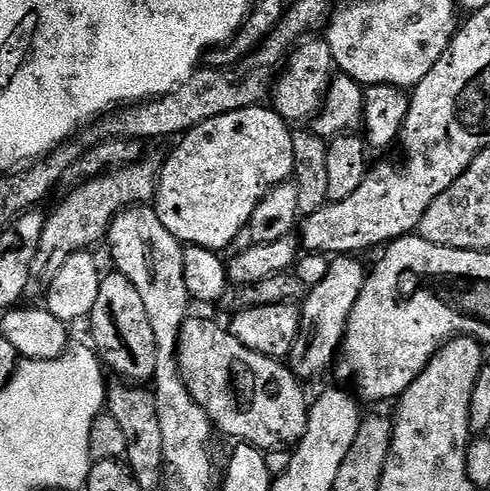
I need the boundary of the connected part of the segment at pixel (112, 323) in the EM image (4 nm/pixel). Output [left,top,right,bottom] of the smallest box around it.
[87,273,157,385]

